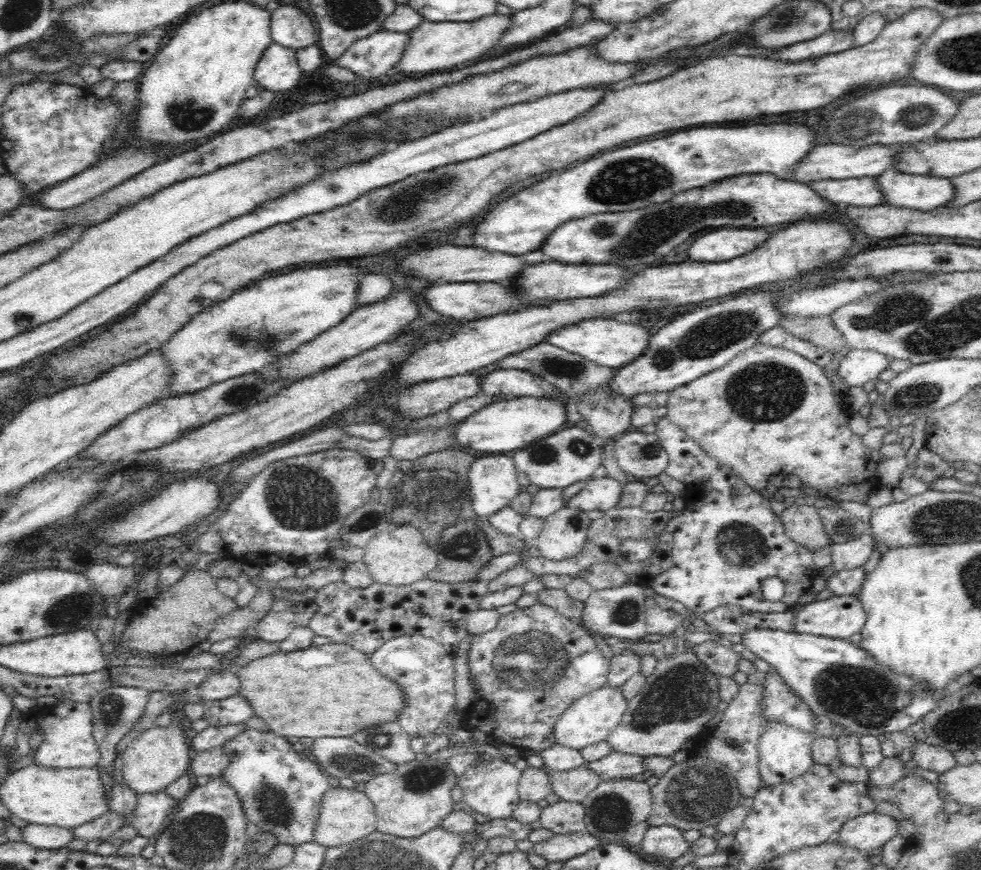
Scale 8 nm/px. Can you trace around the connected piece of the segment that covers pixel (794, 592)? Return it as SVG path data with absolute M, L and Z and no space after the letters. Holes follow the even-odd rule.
M667 416L659 418L655 433L669 457L665 473L686 485L685 497L688 503L682 515L671 519L665 526L666 532L673 536L673 563L670 570L648 583L649 589L660 596L677 600L687 606L688 610L700 614L724 605L738 605L744 610L764 613L784 612L796 605L798 598L810 590L812 580L818 575L819 568L812 559L812 551L794 542L785 533L781 519L771 510L769 499L746 485L730 468L721 467L714 458L707 456ZM772 576L780 578L786 585L784 598L776 602L766 601L761 594L761 583Z

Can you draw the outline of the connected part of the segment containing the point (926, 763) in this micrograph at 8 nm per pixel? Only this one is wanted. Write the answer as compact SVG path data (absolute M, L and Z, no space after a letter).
M915 736L911 742L911 758L919 768L932 770L938 775L957 765L951 750L922 742Z

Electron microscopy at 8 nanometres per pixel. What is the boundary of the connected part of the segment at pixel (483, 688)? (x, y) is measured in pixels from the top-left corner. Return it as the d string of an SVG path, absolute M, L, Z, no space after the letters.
M542 603L499 615L493 629L472 634L466 655L475 694L469 707L456 715L456 723L471 733L486 733L490 743L532 748L536 752L554 746L553 729L562 712L581 696L607 684L609 660L598 649L594 636Z

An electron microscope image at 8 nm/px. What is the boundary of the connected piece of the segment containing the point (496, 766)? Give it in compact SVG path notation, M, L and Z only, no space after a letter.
M512 759L492 760L491 763L480 763L475 767L468 767L459 777L460 788L463 792L462 804L472 811L481 820L502 819L510 817L520 797L518 785L522 771L514 767Z

